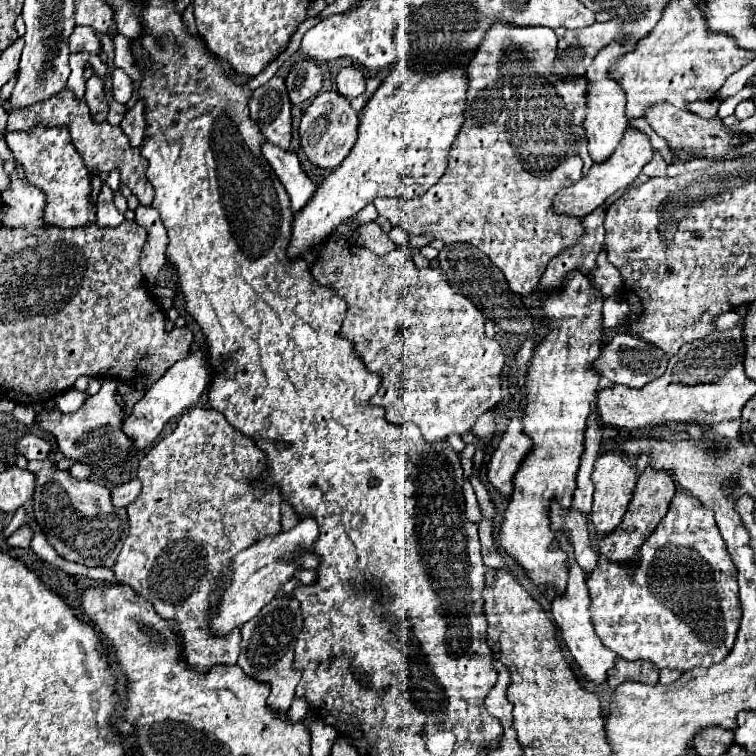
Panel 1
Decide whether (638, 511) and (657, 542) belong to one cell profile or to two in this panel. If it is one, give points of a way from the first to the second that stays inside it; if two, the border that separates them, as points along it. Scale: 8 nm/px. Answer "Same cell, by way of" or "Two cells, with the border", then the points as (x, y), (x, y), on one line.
Two cells, with the border (602, 537), (602, 540), (599, 542), (599, 550), (603, 556), (620, 563), (634, 561), (643, 542), (665, 517), (670, 501), (678, 492)

